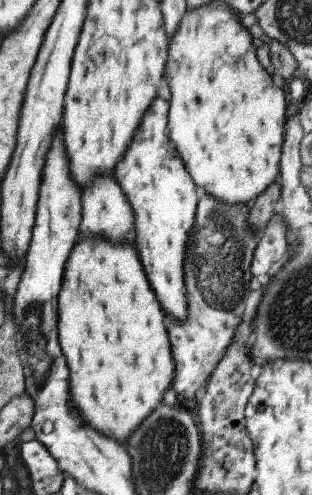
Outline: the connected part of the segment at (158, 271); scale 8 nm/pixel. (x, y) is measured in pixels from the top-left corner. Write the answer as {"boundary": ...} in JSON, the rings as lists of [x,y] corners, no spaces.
{"boundary":[[[157,95],[141,119],[137,135],[133,137],[133,145],[129,145],[121,165],[117,165],[115,179],[133,209],[137,231],[135,243],[145,275],[149,277],[149,283],[153,285],[153,291],[166,315],[181,321],[188,316],[184,253],[196,221],[199,197],[195,192],[197,186],[169,137],[168,109],[168,101]]]}

